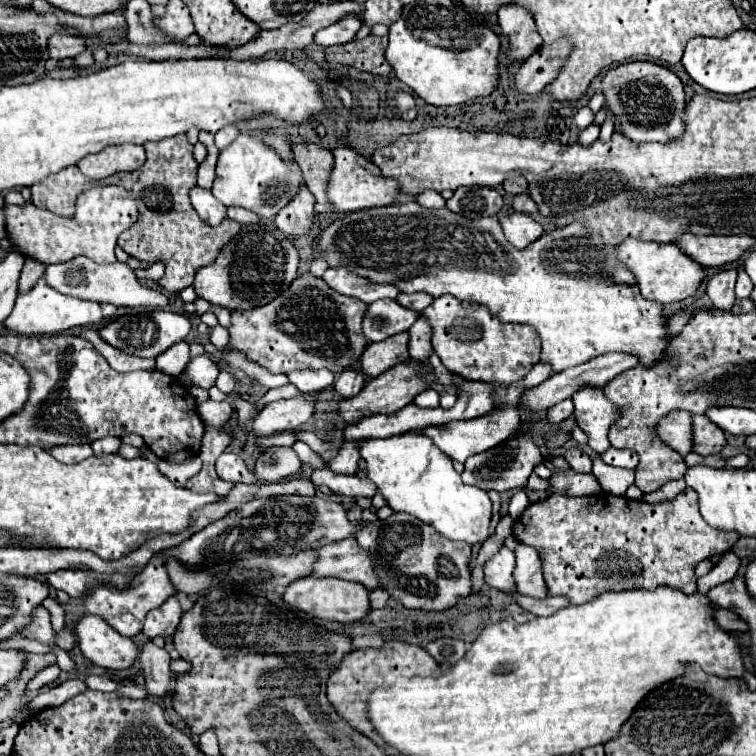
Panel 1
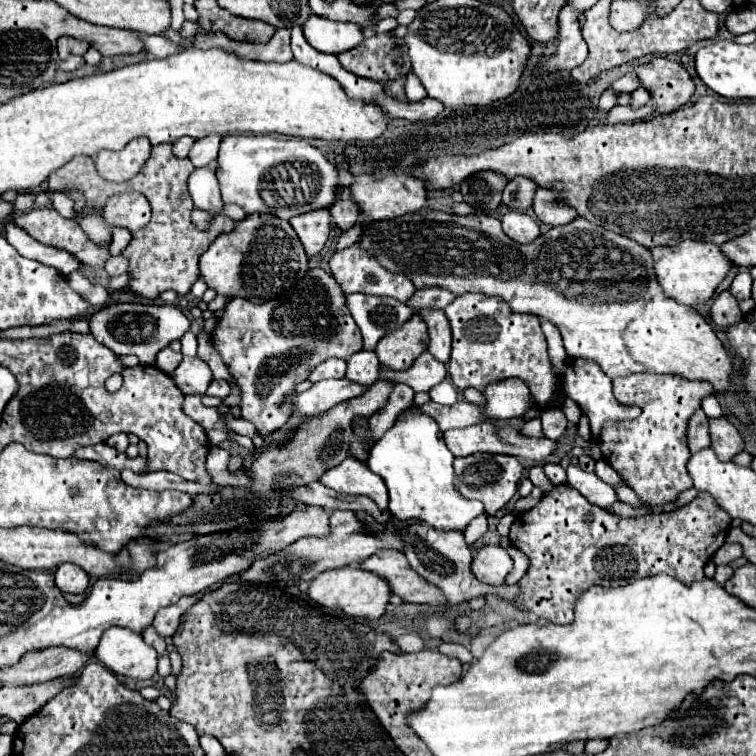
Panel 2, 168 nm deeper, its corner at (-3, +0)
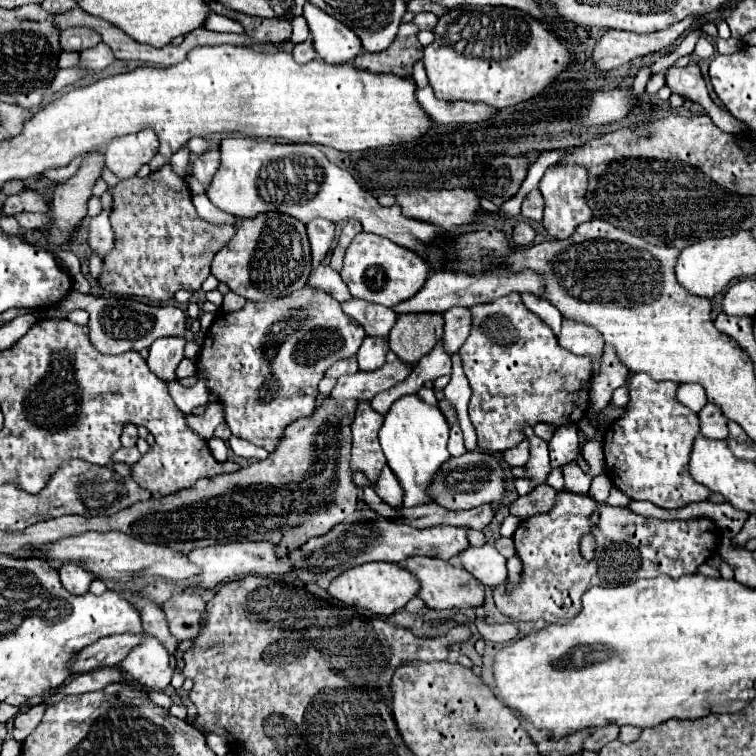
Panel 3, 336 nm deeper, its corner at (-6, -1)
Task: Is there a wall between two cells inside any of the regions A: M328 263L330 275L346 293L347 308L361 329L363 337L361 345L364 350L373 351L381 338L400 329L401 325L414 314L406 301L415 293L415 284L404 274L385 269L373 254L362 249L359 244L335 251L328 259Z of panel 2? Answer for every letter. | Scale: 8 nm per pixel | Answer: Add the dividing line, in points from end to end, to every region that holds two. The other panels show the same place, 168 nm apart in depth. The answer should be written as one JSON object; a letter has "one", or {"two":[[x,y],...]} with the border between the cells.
{"A":{"two":[[346,294],[363,292],[370,295],[389,296],[405,303]]}}

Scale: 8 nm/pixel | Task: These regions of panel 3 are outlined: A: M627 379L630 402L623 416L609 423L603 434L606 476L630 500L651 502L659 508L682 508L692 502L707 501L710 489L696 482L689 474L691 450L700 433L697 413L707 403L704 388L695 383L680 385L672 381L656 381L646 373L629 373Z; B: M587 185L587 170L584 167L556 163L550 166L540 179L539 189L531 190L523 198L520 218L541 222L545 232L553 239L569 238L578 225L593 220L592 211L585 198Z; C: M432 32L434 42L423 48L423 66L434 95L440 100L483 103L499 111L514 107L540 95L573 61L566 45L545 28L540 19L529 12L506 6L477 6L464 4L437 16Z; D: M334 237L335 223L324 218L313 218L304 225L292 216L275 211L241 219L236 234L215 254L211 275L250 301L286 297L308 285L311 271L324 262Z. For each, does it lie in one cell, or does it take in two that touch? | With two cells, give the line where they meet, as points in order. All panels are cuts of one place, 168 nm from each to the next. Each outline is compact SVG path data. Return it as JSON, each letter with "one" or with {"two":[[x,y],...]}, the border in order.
{"A":{"two":[[680,385],[677,388],[675,397],[697,412]]},"B":{"two":[[539,189],[544,202],[541,221]]},"C":"one","D":{"two":[[305,225],[306,237],[310,247],[311,265],[314,269]]}}

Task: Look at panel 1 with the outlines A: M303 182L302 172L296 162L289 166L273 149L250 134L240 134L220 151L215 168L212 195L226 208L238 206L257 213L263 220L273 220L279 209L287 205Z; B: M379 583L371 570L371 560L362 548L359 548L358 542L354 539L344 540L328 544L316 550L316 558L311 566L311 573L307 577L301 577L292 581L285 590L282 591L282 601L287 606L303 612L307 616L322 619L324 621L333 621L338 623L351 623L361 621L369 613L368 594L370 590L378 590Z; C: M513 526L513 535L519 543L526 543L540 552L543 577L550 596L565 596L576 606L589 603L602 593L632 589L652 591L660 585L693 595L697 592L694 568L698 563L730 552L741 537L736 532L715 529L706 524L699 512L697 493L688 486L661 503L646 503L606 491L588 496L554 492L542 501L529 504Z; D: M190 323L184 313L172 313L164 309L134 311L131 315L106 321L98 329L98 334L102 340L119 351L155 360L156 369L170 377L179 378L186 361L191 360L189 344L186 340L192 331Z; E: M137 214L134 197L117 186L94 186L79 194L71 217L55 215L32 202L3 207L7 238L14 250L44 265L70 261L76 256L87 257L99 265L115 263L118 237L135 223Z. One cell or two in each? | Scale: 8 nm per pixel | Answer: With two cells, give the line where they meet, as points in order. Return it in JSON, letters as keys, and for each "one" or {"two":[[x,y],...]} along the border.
{"A":"one","B":{"two":[[309,576],[352,580],[363,584],[369,590]]},"C":"one","D":{"two":[[185,339],[172,344],[154,359]]},"E":"one"}

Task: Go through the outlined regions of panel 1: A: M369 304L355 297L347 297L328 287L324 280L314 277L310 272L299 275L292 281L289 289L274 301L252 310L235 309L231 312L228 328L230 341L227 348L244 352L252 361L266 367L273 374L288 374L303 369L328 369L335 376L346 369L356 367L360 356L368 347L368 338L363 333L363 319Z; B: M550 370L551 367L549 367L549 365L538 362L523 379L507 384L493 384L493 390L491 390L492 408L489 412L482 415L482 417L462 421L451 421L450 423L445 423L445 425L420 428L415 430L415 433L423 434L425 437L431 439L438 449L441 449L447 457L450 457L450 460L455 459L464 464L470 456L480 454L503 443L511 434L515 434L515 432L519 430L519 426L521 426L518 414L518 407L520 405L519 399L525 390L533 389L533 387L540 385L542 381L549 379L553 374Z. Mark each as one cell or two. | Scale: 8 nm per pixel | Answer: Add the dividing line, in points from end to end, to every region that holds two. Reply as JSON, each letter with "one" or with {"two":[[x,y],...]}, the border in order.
{"A":"one","B":"one"}

